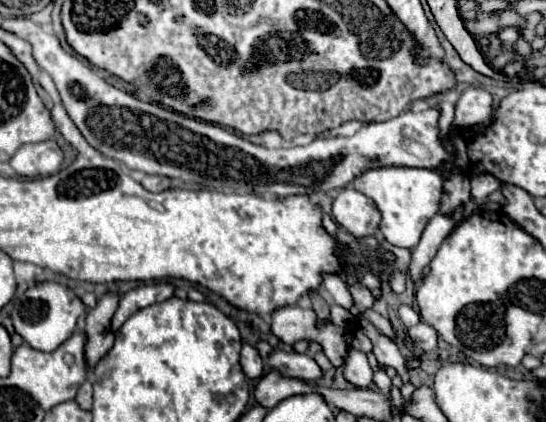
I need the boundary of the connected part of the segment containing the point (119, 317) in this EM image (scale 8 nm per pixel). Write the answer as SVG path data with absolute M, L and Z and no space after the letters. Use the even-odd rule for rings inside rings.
M158 283L158 285L144 285L144 287L138 287L138 289L132 289L128 291L120 303L118 303L118 309L112 317L112 331L116 333L122 323L134 315L136 311L148 307L148 305L154 305L154 303L162 303L166 299L170 299L174 293L174 287L170 283Z

